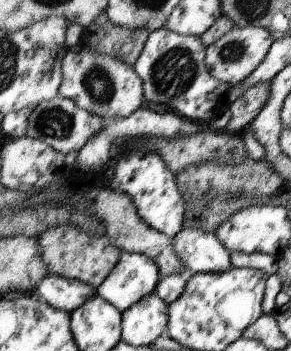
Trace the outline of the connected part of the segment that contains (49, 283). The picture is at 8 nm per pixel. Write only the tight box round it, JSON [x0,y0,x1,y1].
[33,273,96,312]

